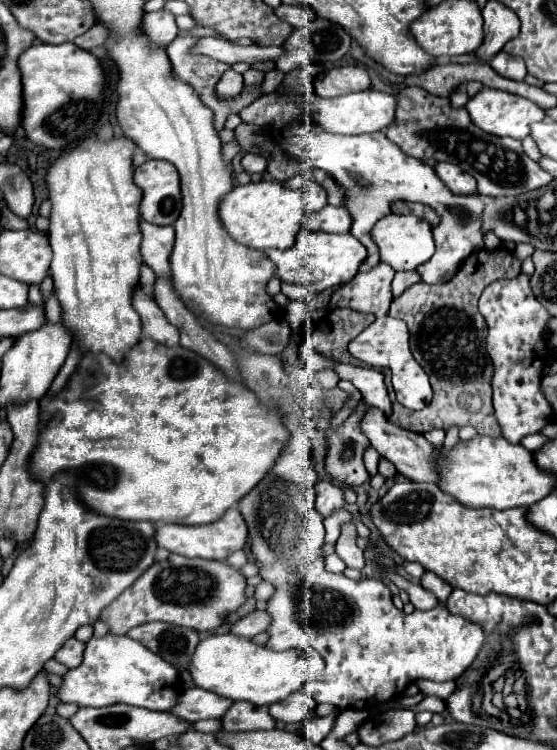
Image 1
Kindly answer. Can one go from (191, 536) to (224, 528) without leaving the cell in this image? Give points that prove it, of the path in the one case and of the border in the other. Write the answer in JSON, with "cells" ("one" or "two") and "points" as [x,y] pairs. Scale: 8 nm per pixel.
{"cells":"one","points":[[207,533]]}

